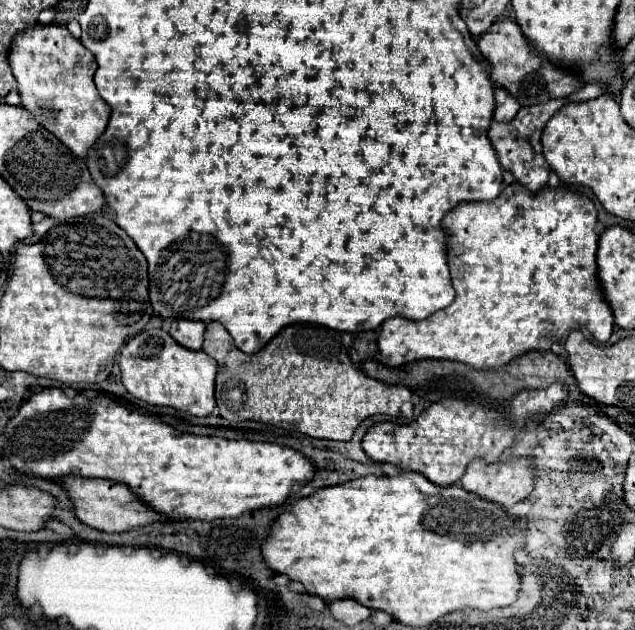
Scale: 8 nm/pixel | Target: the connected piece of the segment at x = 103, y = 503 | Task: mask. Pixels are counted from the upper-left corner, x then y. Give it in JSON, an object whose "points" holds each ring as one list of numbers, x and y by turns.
{"points":[[65,476,61,480,67,494,73,498,77,516,81,518,83,524,91,528,121,534,133,528,143,528,155,522,163,522,163,514,153,510,149,504,145,504,127,484,117,484,101,478,77,478,77,476]]}

